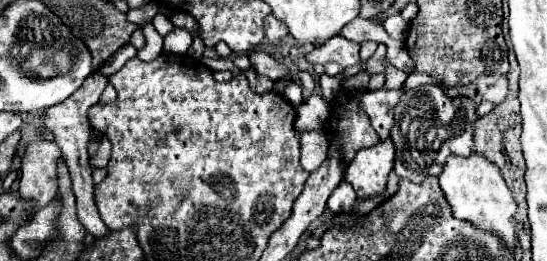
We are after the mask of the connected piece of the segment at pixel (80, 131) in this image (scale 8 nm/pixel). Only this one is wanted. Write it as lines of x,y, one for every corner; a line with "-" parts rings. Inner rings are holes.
93,72
85,80
85,84
81,84
81,88
69,100
65,100
65,104
57,104
57,106
45,110
45,126
55,136
55,144
61,148
63,160
65,160
65,164
69,168
69,174
71,174
71,180
73,180
73,192
75,192
75,198
77,198
79,220
85,226
85,230
91,232
95,238
109,234
109,228
99,218
99,212
97,212
97,206
95,206
95,200
93,200
91,164
89,164
89,156
87,156
87,144
89,144
89,138
91,138
91,124
89,124
89,118
87,118
87,110
93,104
99,102
99,96
103,94
107,84
109,84
107,76
103,76
99,72

